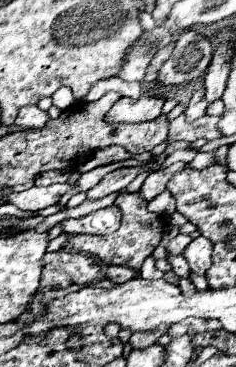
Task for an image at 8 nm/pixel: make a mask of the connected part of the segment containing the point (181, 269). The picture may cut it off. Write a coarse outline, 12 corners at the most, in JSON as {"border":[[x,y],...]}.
{"border":[[168,255],[178,277],[188,277],[190,267],[184,255]]}

